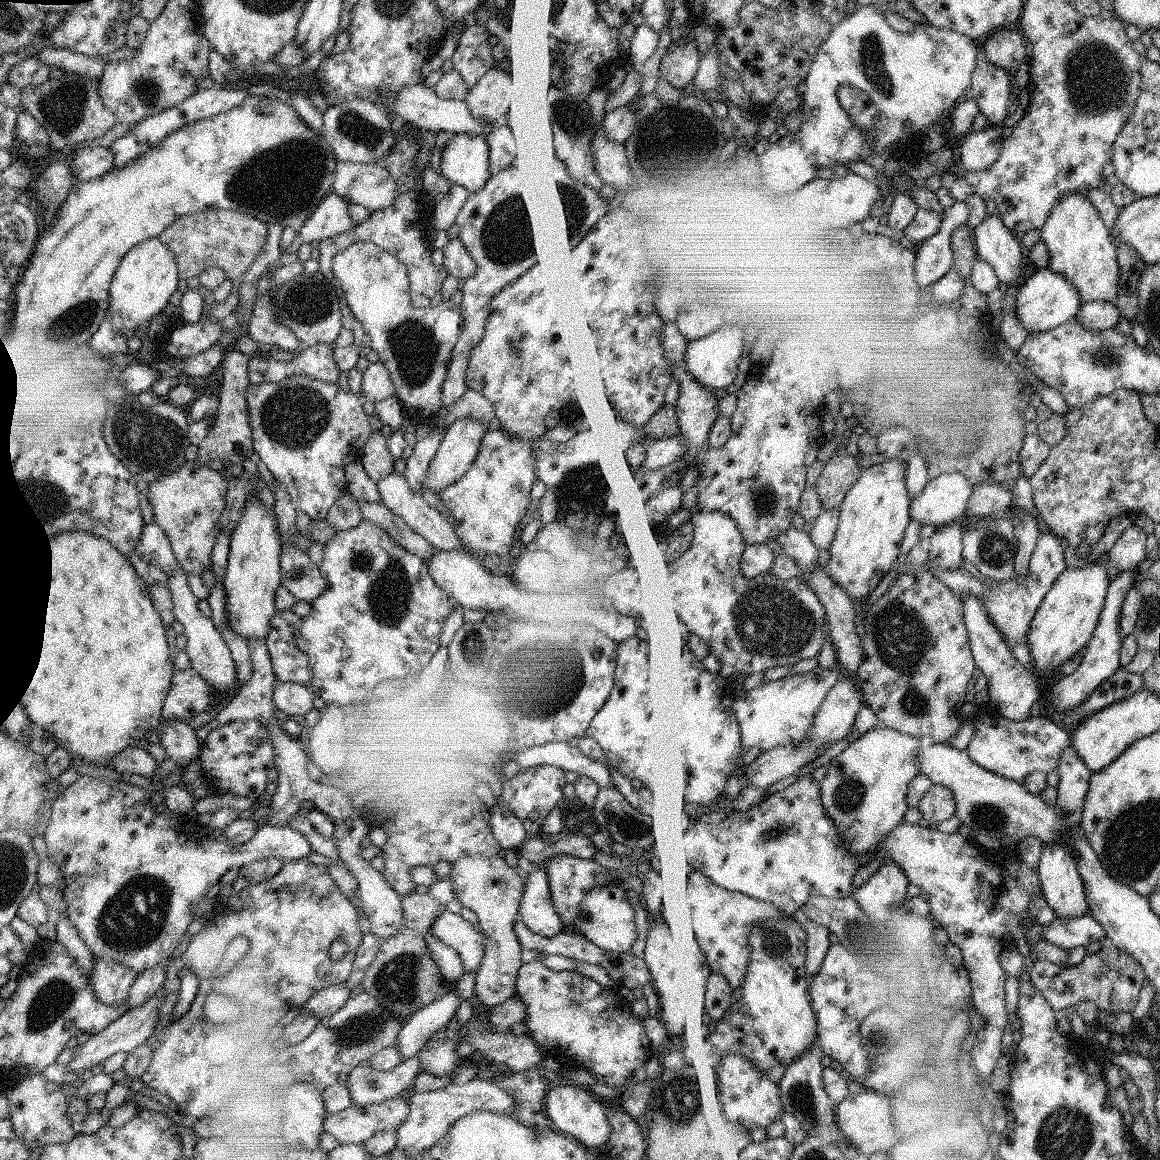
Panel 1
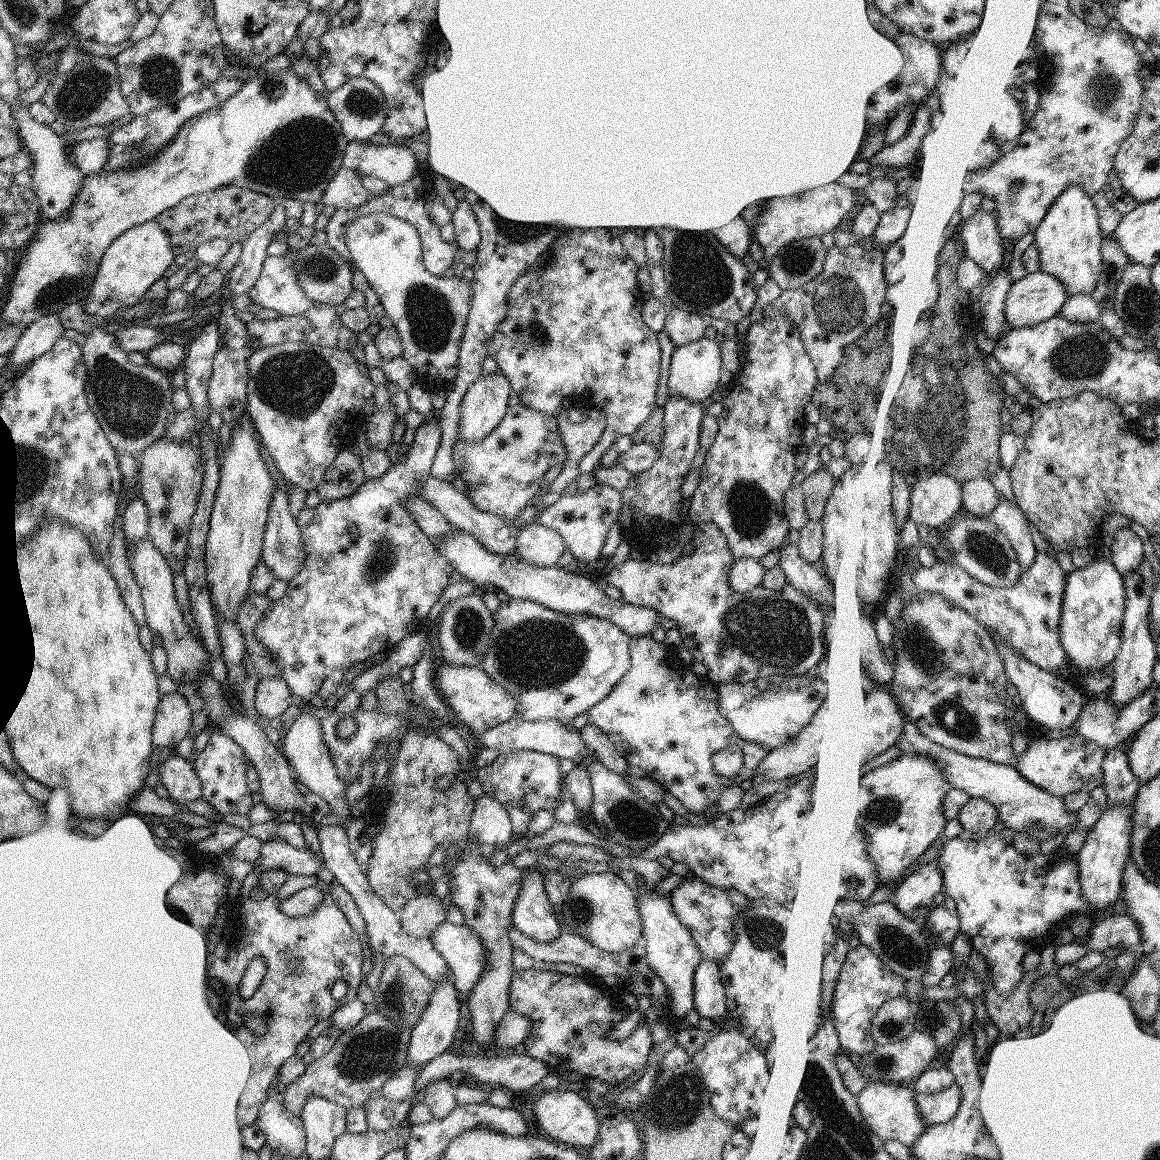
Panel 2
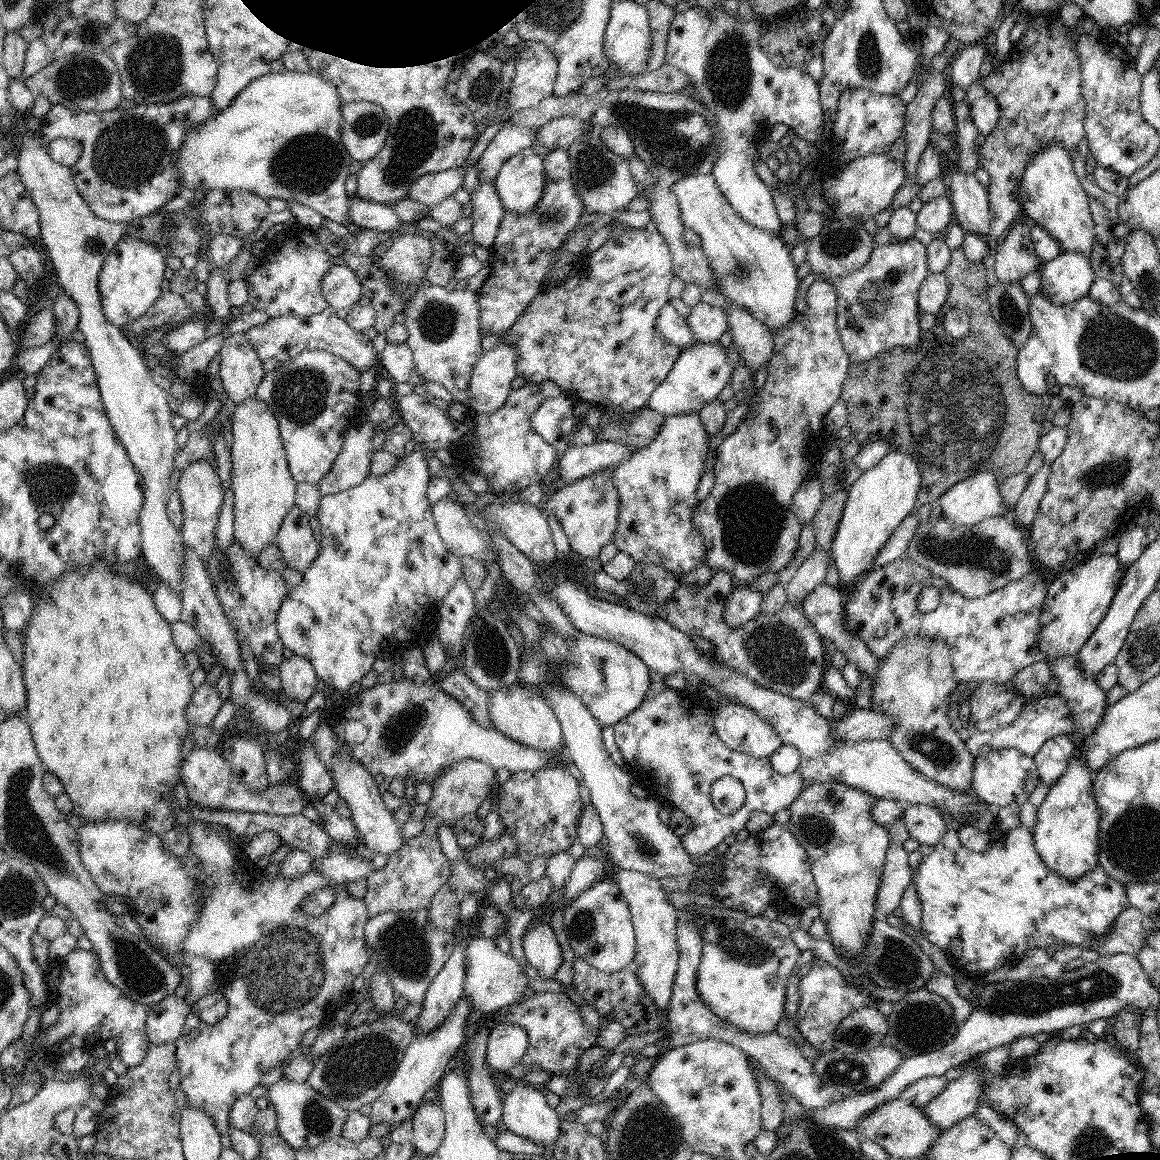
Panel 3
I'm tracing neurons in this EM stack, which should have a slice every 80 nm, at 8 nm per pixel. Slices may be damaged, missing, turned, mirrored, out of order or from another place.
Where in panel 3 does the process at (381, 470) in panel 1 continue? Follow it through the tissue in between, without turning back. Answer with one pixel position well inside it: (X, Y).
(354, 467)

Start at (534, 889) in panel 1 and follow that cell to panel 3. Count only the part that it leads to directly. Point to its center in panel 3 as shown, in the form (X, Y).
(542, 944)

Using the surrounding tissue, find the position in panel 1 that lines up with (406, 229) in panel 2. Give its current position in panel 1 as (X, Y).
(397, 257)

